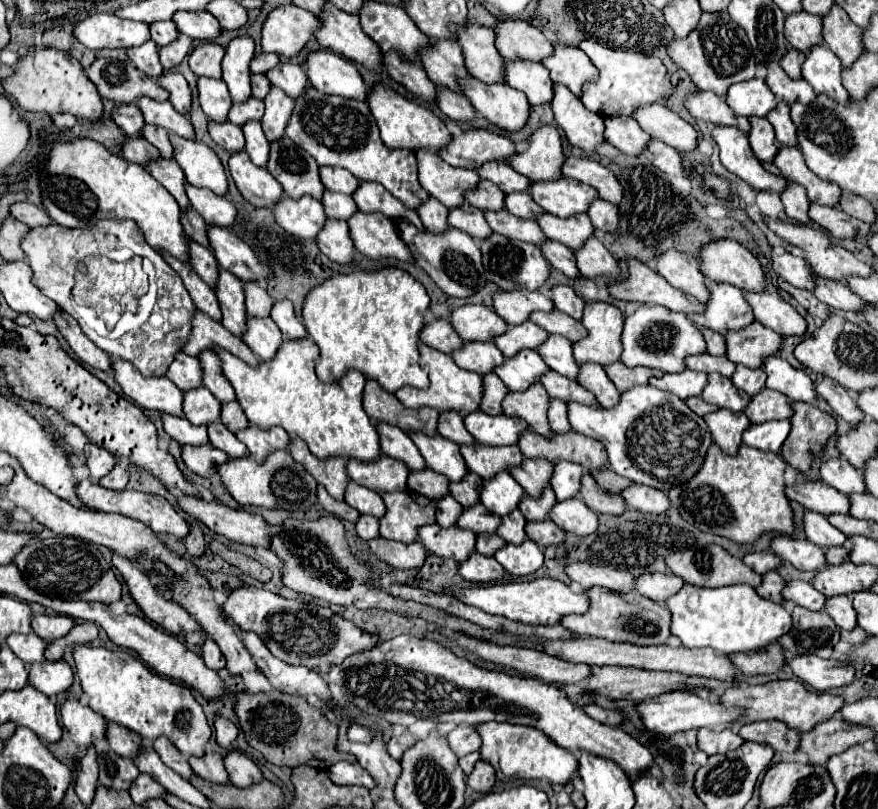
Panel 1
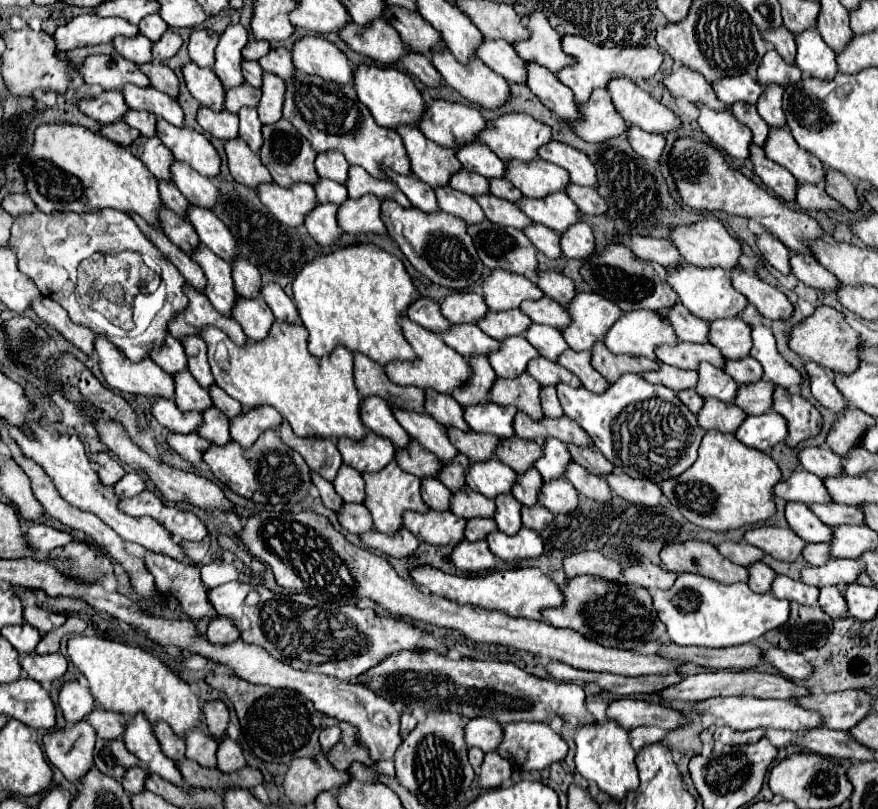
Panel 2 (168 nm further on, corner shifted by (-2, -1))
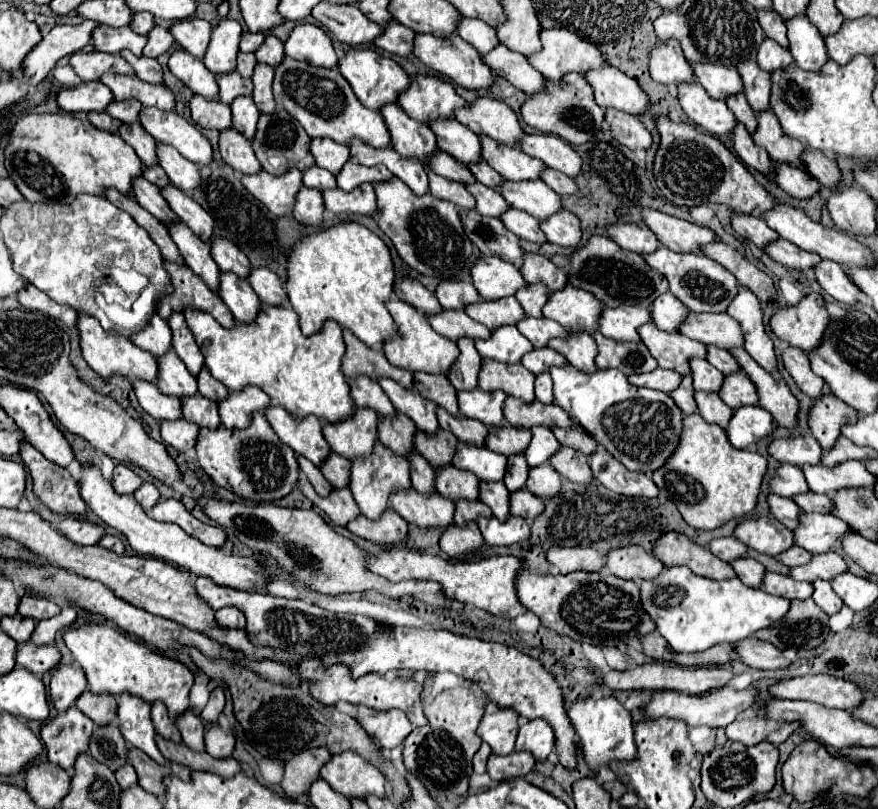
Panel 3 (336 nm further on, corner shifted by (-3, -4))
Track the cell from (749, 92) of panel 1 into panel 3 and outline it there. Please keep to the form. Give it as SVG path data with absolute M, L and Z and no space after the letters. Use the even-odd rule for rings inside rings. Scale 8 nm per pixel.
M688 61L694 77L698 83L706 89L706 93L714 99L726 99L726 95L734 95L742 91L740 75L732 67L724 67L720 63L698 63L698 61Z

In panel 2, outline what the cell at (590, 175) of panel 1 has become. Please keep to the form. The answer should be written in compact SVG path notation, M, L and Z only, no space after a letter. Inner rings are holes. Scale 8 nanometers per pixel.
M553 140L553 144L545 144L539 150L539 156L543 160L547 160L547 162L553 162L553 164L565 168L569 172L573 184L589 186L589 188L599 186L595 166L587 158L587 154L583 154L583 152L579 152L579 150L575 150L575 148L567 146L567 144L561 144L561 142Z

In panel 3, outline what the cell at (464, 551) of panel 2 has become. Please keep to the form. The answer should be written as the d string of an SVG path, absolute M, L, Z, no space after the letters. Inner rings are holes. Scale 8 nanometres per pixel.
M470 521L464 527L458 527L452 523L440 535L440 549L450 557L458 557L466 551L476 551L482 547L482 543L484 539L480 535L476 521Z

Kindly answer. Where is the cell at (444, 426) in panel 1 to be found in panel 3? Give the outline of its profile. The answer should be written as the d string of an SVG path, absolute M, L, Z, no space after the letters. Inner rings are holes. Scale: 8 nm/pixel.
M424 371L414 373L414 387L426 397L432 399L436 405L444 407L448 413L458 415L458 403L456 403L456 389L448 381L446 375L430 375Z

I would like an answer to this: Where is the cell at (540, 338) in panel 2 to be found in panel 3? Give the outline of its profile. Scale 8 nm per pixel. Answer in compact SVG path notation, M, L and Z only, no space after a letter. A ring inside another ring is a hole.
M524 317L522 321L518 321L516 325L524 337L534 345L534 347L546 347L546 343L552 339L552 337L564 337L568 335L564 327L560 327L560 323L552 321L552 319L546 319L546 317Z

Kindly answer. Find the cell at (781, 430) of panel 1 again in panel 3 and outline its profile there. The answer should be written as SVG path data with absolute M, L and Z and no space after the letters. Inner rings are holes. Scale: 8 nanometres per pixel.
M746 405L734 409L726 435L736 449L750 449L760 439L770 437L772 429L772 415L768 411L764 411L760 405Z

